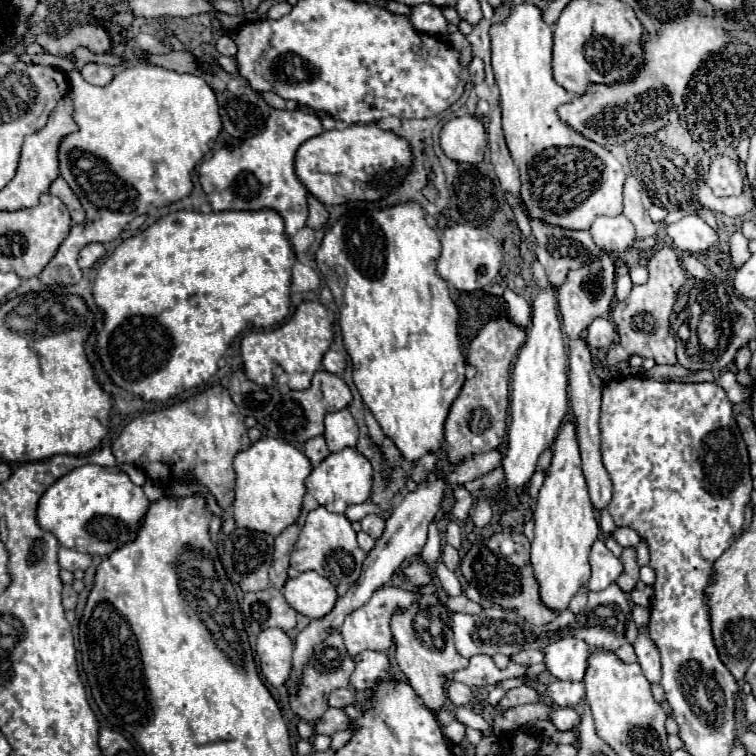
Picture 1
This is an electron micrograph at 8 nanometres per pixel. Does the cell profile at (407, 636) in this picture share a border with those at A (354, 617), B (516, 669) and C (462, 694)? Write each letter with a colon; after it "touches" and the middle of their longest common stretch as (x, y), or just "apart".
A: touches (401, 612)
B: touches (454, 671)
C: touches (445, 692)

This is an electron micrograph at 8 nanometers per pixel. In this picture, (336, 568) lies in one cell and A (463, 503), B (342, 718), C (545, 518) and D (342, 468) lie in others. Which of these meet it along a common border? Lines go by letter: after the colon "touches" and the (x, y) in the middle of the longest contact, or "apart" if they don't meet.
A: apart
B: apart
C: apart
D: touches (329, 510)

